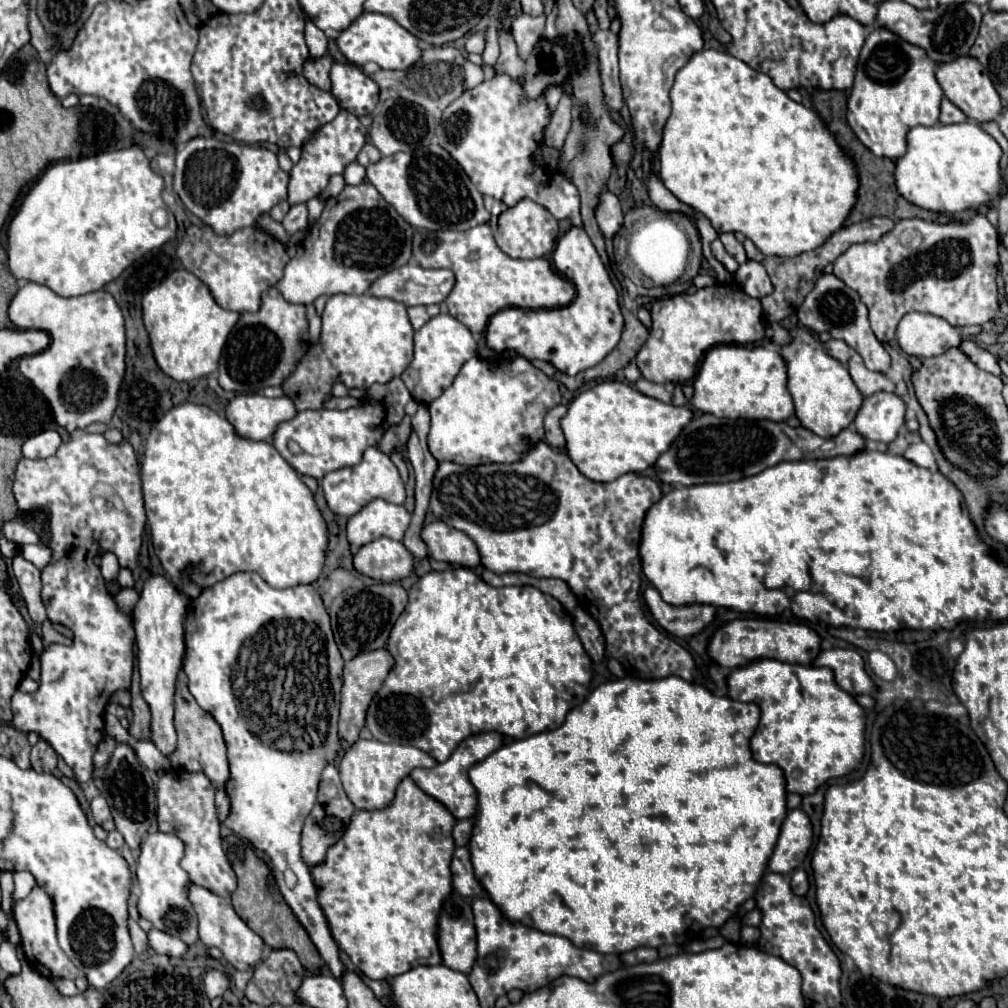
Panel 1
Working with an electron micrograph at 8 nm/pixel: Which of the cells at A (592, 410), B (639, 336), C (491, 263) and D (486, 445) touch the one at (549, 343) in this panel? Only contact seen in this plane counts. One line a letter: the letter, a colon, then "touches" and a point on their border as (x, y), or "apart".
A: apart
B: touches (595, 364)
C: touches (539, 308)
D: touches (524, 357)

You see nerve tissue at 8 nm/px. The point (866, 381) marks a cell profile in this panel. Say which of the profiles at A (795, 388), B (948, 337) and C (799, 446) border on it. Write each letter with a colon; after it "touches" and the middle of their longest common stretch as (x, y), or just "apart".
A: touches (853, 382)
B: apart
C: apart

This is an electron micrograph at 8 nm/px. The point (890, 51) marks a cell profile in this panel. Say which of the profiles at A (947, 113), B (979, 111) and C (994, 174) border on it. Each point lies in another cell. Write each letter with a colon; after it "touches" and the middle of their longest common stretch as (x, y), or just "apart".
A: touches (939, 109)
B: touches (937, 81)
C: touches (907, 134)

